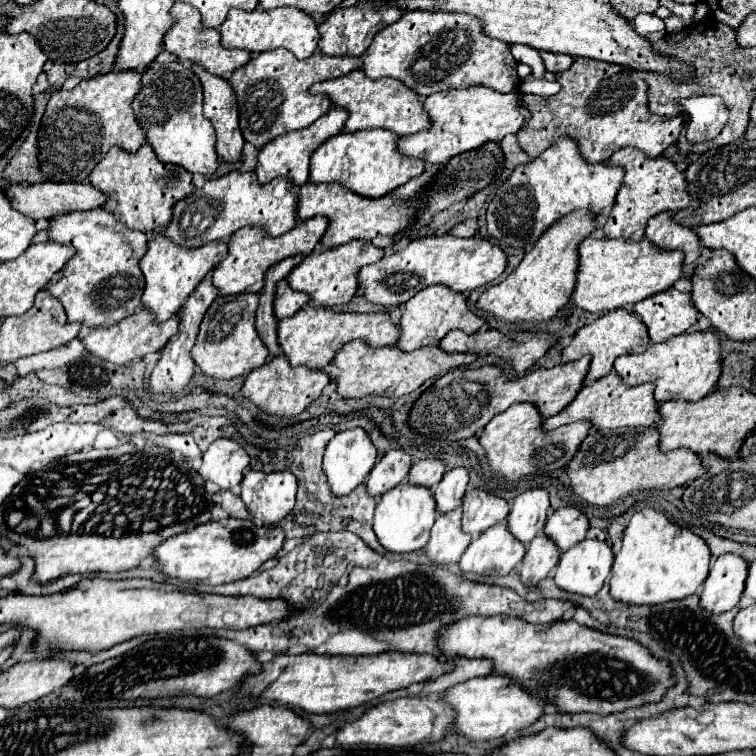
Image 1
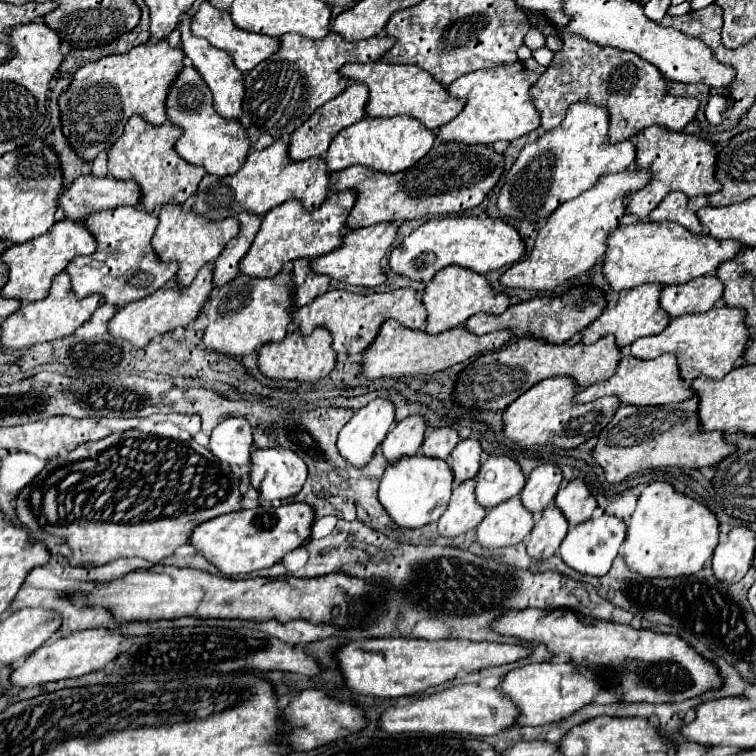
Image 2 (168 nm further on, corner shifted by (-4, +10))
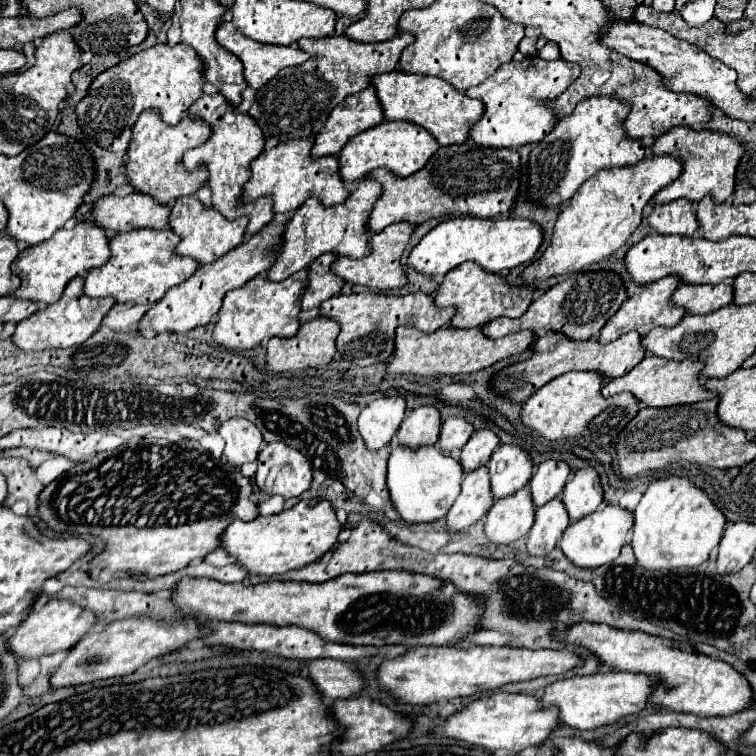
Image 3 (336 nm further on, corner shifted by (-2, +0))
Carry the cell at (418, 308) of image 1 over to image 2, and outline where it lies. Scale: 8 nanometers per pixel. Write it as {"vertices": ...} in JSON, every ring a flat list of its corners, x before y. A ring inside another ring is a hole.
{"vertices":[[448,266,448,268,442,268,434,276,434,280,426,286,422,302,428,312,424,330,428,334,438,334,438,332,462,326,470,316,478,312,502,314,510,306,510,296,506,292,496,292,484,274,482,276,474,274,472,270,462,268,462,266]]}

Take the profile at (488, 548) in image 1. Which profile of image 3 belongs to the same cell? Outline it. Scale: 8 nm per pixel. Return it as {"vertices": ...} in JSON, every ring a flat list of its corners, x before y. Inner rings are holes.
{"vertices":[[522,488,506,500,496,500,490,508,484,534,492,544,512,544,526,536,534,524,534,504,530,500,530,490]]}

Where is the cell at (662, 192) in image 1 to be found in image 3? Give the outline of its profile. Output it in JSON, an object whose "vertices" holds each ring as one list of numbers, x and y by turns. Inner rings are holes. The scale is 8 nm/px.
{"vertices":[[680,126,658,136,650,146,650,152,652,156,672,156,678,162,682,162,680,176,674,182,670,182,666,188,656,192,652,198,652,204,666,204,676,198,700,202,704,196,712,196,716,204,722,204,734,192,734,172,736,172,738,160,744,154,744,148,732,136,726,136,720,132,708,132,708,130,692,130,692,128,688,130]]}

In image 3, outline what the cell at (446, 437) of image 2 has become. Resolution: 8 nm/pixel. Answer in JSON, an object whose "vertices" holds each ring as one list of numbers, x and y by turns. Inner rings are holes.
{"vertices":[[448,418,442,424,436,448,446,454,452,454,454,450,464,448,464,444,472,436,472,432,474,432,472,424,468,424,464,418]]}

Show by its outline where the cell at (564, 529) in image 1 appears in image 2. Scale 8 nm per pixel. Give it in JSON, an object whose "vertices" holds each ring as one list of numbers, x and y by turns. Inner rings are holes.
{"vertices":[[572,480,556,494,556,506,564,512,568,524,576,526,588,520,598,504,584,480]]}

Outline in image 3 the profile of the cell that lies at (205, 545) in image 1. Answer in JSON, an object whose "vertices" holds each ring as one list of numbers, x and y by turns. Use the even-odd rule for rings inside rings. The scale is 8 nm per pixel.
{"vertices":[[310,498,274,516,258,516,252,522,234,520,220,536,220,548,236,558,236,564,248,574,274,576,302,568,336,546,342,526,330,508,330,502]]}

